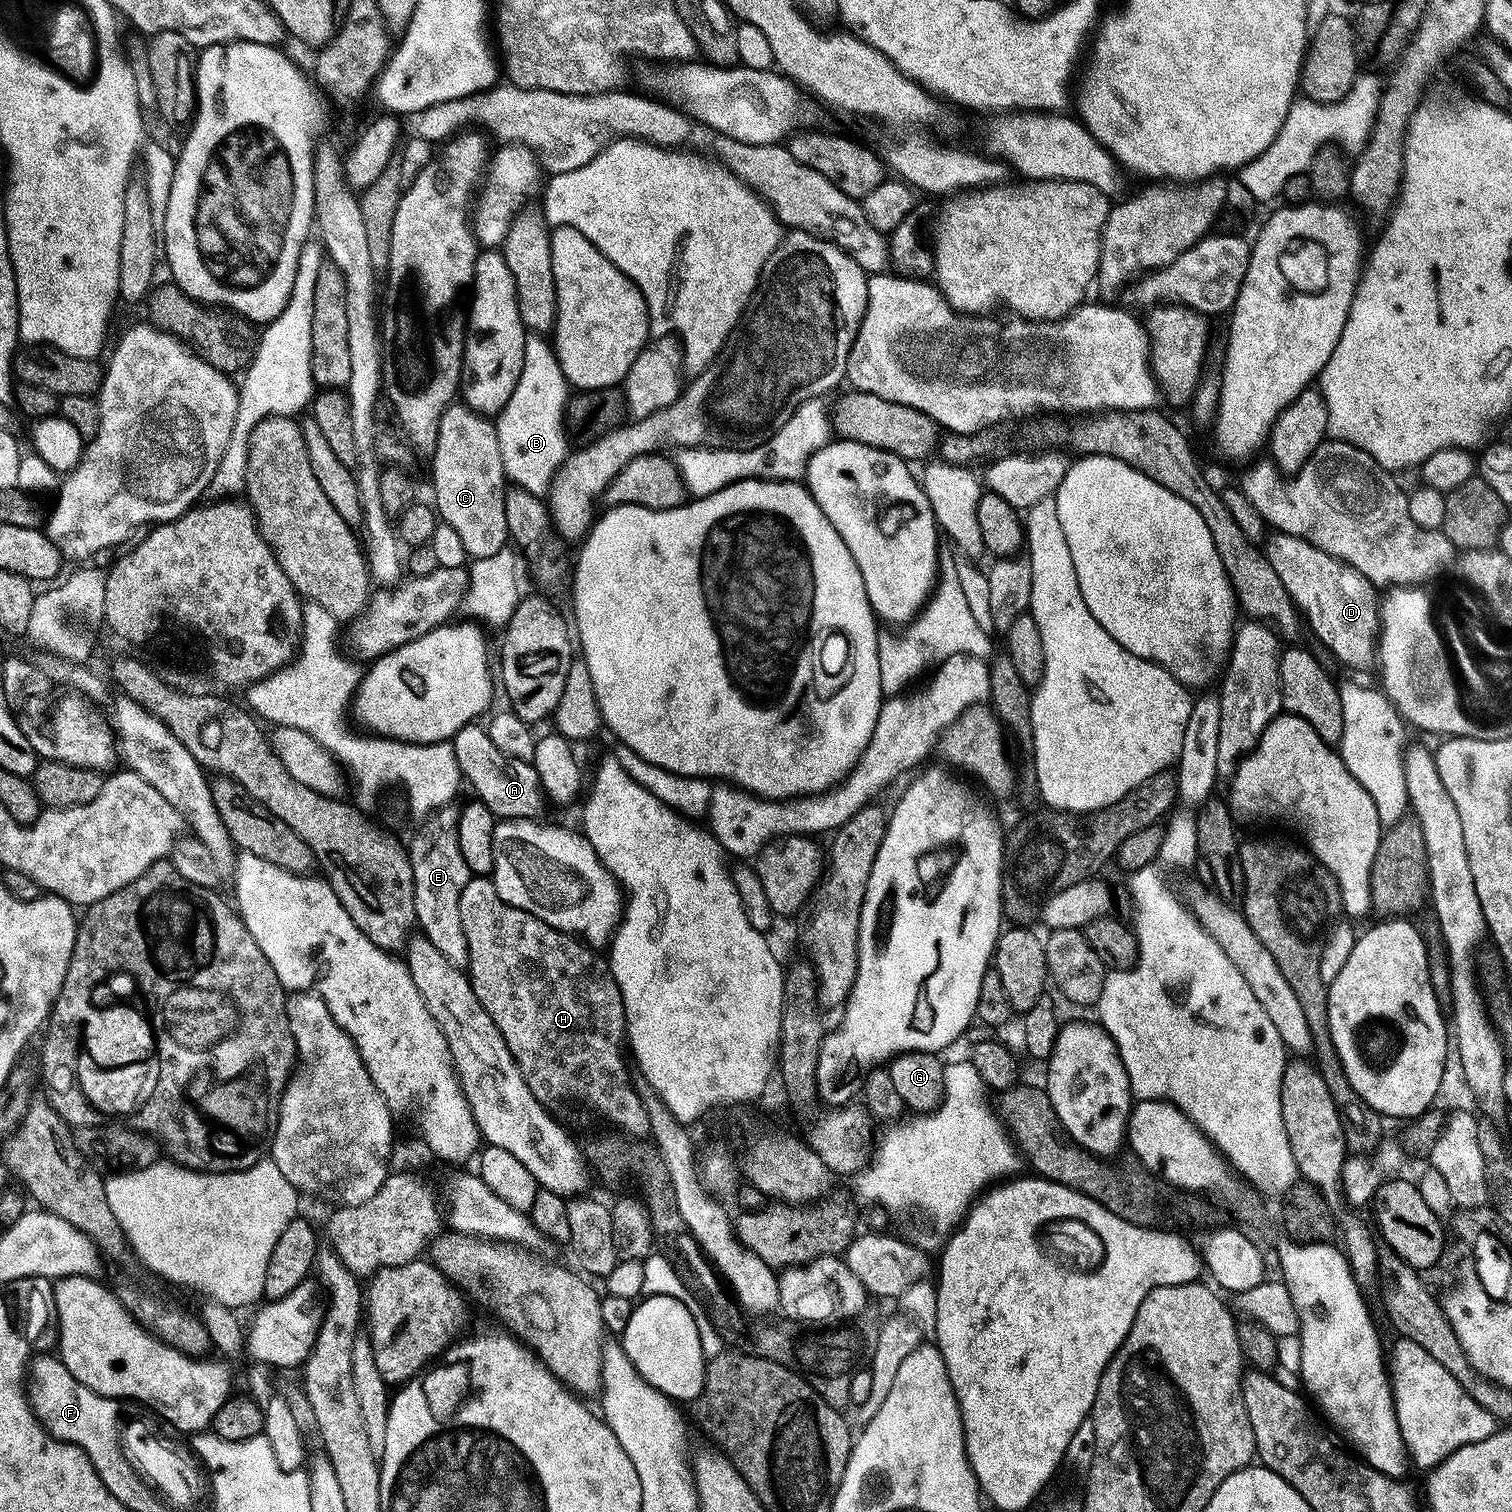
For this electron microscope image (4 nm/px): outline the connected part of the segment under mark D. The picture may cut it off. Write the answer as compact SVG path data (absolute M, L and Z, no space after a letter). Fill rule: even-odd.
M1276 532L1267 537L1268 545L1263 545L1262 551L1268 557L1270 566L1274 566L1274 574L1286 586L1288 597L1297 609L1316 628L1319 638L1332 650L1333 654L1350 668L1366 670L1375 665L1378 629L1378 590L1358 570L1354 570L1341 560L1336 560L1326 554L1318 546L1306 542L1301 536L1287 536L1284 532Z

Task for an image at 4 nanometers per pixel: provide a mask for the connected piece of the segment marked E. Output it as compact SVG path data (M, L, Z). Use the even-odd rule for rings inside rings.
M445 806L423 817L420 829L412 836L412 845L407 845L408 861L414 870L414 910L419 931L452 964L467 965L468 947L462 930L460 899L462 890L470 878L466 858L458 846L458 822L460 808Z

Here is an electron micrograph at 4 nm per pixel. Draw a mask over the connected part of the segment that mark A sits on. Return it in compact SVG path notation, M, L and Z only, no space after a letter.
M473 722L457 730L451 741L454 746L454 754L458 758L458 766L460 767L461 777L473 788L475 799L481 800L483 804L492 811L493 816L506 820L536 820L544 812L544 804L546 805L546 797L544 787L540 785L540 779L536 773L536 767L526 760L515 760L506 754L502 754L502 750L498 750L498 746L494 746L494 742L490 742L490 734L487 727L483 723Z

